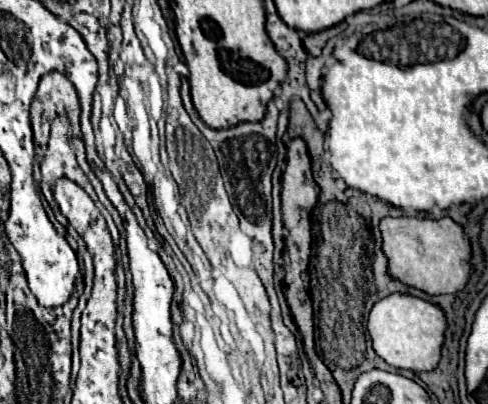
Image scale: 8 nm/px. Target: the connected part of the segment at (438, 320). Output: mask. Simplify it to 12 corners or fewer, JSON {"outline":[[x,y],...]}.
{"outline":[[407,294],[373,304],[367,332],[389,366],[429,372],[447,328]]}

